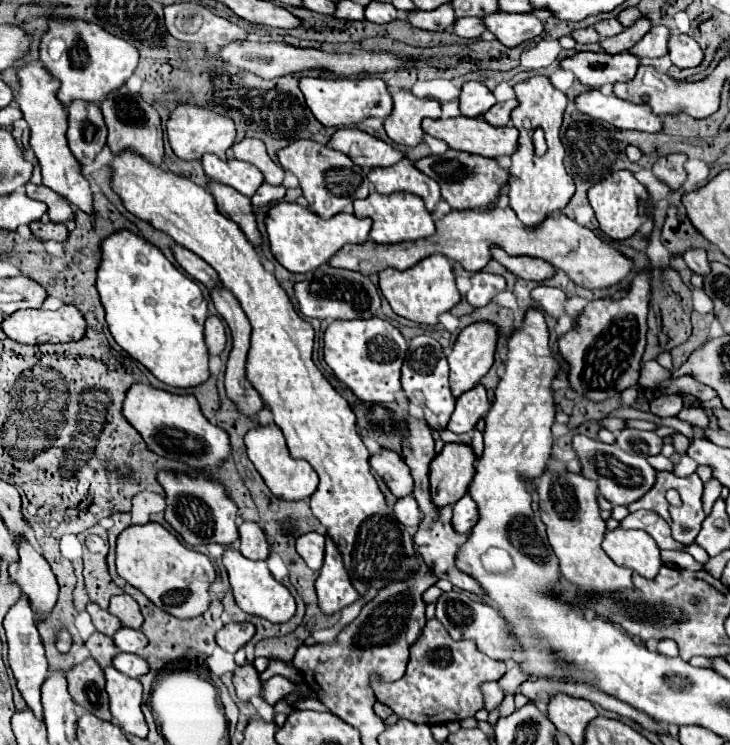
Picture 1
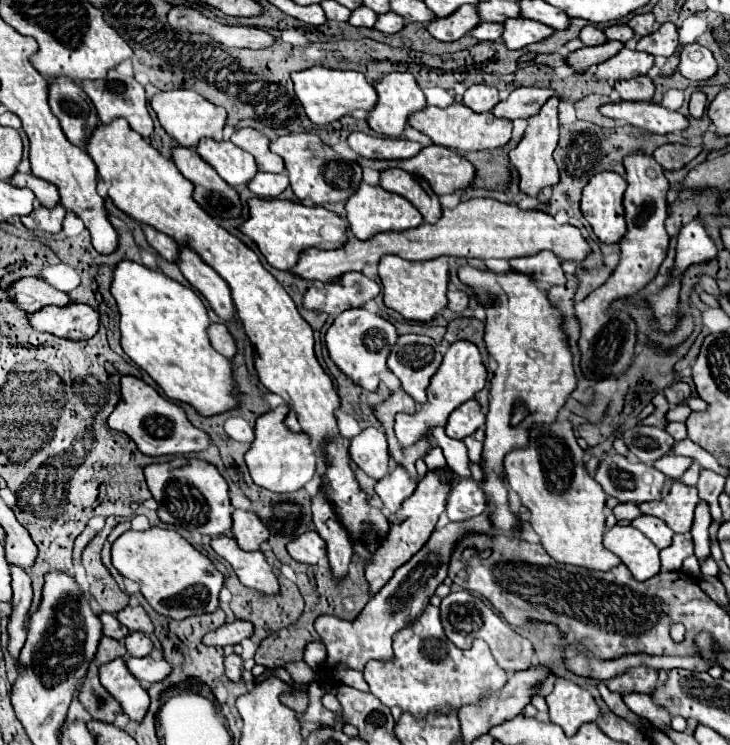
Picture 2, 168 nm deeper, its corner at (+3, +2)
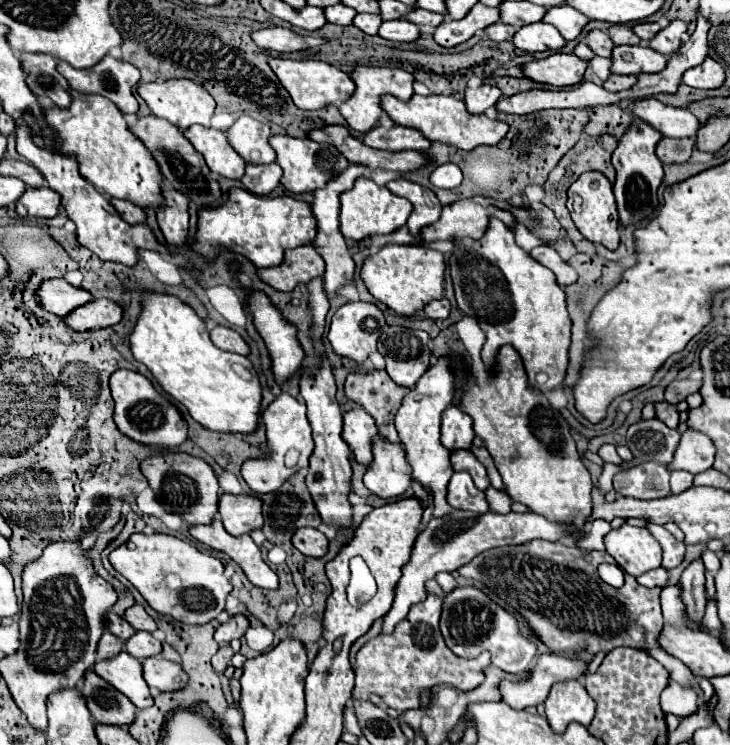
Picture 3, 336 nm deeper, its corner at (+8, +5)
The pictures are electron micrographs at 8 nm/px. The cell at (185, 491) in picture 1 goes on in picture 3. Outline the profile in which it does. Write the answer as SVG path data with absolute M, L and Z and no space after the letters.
M170 451L170 453L162 453L162 455L144 459L142 473L146 475L150 487L154 489L158 501L168 511L180 515L190 525L198 525L198 523L210 525L212 523L212 519L218 511L220 487L218 487L218 479L216 479L212 467L206 461L192 457L188 453Z

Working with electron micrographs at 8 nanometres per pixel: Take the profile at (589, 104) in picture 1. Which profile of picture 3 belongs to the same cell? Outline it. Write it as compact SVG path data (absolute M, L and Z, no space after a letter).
M656 99L632 103L632 113L666 137L694 137L694 133L700 129L700 121L688 109L668 107Z

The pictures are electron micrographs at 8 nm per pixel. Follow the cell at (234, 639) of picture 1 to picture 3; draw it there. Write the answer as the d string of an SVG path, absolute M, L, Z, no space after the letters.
M232 615L226 623L222 623L216 633L214 633L214 639L218 645L226 645L230 643L232 639L242 639L246 629L250 627L250 621L246 615Z

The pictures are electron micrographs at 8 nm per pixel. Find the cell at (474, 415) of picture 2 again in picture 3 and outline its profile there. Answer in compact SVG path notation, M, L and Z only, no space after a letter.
M448 407L442 413L442 445L452 453L458 449L472 449L472 441L472 419L460 407Z

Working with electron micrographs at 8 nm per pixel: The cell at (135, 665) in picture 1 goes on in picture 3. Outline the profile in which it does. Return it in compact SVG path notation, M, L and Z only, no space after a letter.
M150 657L144 661L144 679L152 689L162 693L180 691L188 683L188 675L184 675L182 665L162 657Z

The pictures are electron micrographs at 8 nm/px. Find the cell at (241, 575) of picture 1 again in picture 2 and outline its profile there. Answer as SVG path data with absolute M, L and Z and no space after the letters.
M233 536L213 538L211 548L231 564L243 586L259 592L261 596L277 596L279 592L277 576L273 574L273 566L265 562L259 550L257 552L241 550Z

